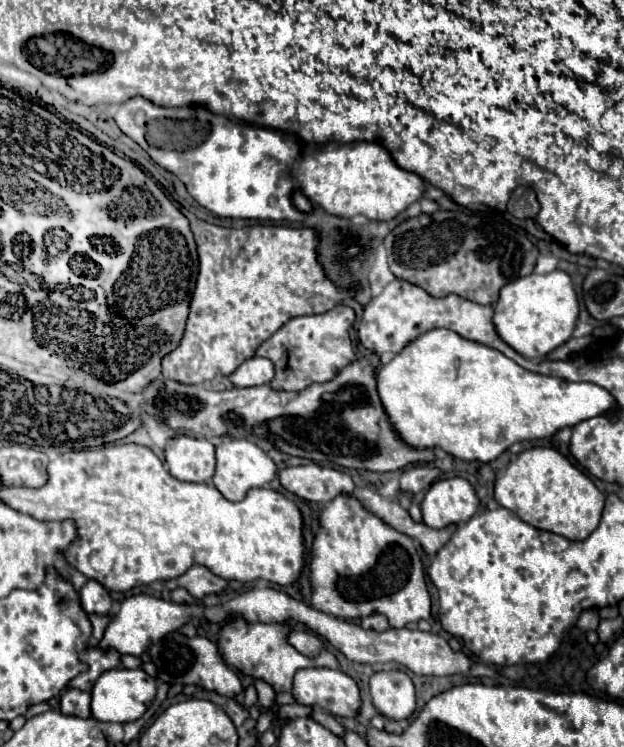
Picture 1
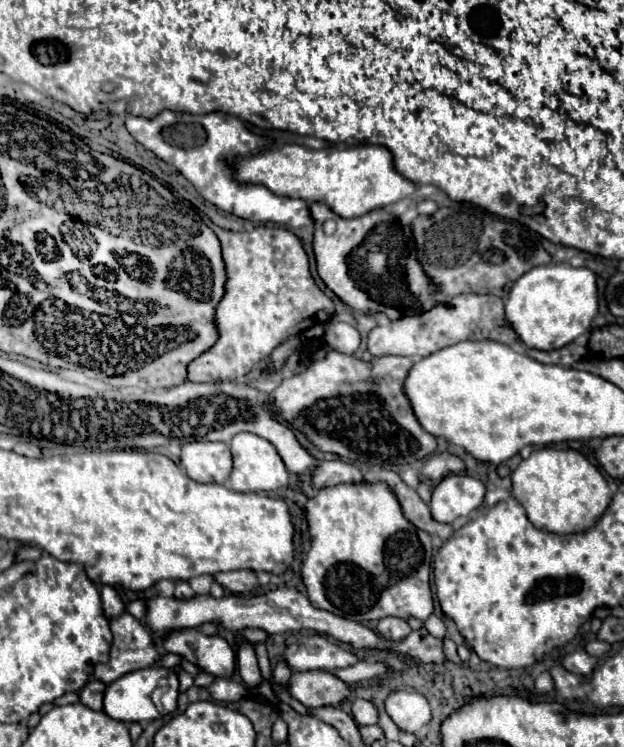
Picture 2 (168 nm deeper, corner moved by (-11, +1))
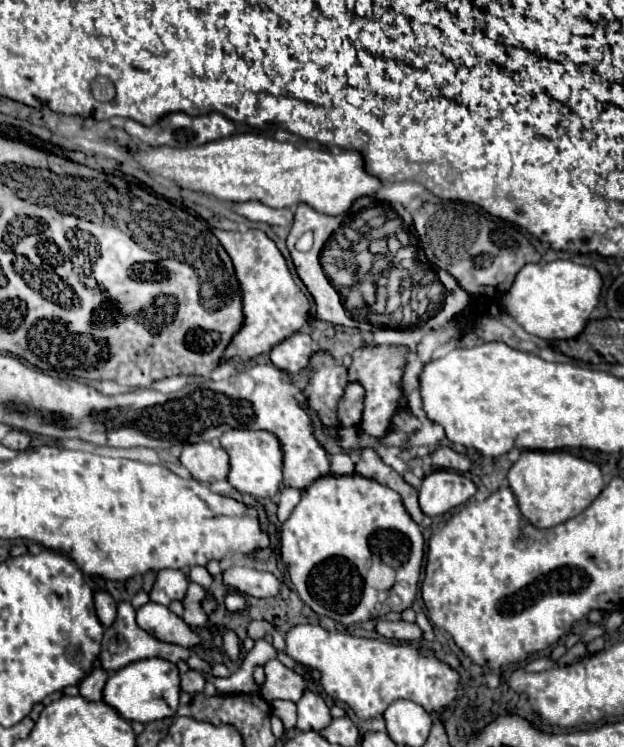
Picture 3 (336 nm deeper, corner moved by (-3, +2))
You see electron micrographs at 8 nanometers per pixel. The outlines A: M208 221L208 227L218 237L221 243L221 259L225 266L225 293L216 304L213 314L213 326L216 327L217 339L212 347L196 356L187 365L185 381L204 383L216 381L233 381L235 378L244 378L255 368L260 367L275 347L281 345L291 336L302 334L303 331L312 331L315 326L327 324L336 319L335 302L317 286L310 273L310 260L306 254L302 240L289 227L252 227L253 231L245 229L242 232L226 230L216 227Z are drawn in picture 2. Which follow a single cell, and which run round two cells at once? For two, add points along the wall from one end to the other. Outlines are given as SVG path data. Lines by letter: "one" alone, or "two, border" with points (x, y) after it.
A: one

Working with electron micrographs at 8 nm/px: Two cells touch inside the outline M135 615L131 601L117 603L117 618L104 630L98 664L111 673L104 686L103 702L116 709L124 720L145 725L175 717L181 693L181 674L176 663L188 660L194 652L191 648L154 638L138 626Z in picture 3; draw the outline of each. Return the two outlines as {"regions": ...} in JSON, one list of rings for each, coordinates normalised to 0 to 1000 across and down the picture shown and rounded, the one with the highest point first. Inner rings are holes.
{"regions":[[[[210,805],[188,807],[188,827],[179,838],[168,841],[165,859],[162,859],[162,873],[157,889],[167,897],[183,901],[212,886],[231,884],[231,881],[260,881],[269,886],[284,888],[287,884],[301,884],[308,878],[309,869],[295,867],[287,862],[260,859],[255,854],[247,854],[234,843],[228,843],[218,834],[218,815],[212,813]]],[[[231,881],[192,894],[178,901],[170,912],[165,940],[186,949],[189,956],[208,968],[218,965],[232,971],[263,961],[279,961],[284,954],[282,948],[287,946],[290,928],[290,902],[285,901],[282,890],[260,881]]]]}

